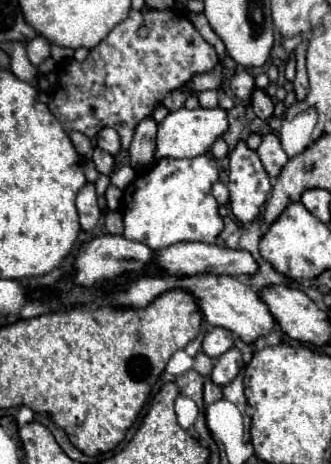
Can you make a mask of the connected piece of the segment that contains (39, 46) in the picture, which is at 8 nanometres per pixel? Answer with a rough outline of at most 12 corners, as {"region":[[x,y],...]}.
{"region":[[44,36],[26,44],[28,56],[38,66],[50,56],[50,42]]}

